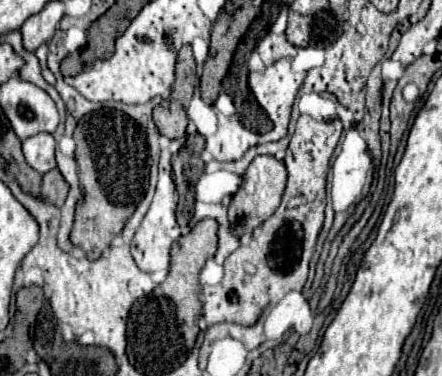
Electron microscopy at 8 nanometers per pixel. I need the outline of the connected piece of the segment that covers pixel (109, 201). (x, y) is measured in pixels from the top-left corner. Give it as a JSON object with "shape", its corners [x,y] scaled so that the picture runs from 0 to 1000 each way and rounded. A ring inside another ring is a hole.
{"shape":[[[226,290],[176,322],[167,348],[172,434],[181,444],[186,529],[172,545],[172,593],[158,641],[181,657],[199,689],[222,689],[249,652],[335,503],[339,444],[330,428],[330,348],[276,295]]]}

